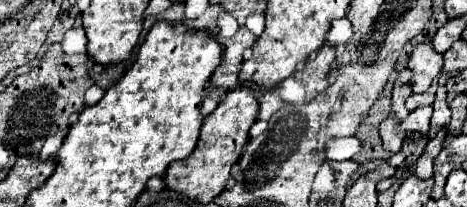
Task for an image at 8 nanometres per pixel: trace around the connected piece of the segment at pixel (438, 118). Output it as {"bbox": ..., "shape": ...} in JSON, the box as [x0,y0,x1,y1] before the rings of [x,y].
{"bbox":[428,87,450,137],"shape":[[[438,87],[436,101],[434,101],[432,107],[434,107],[434,115],[432,115],[432,125],[430,125],[428,137],[434,137],[450,121],[450,107],[448,107],[448,101],[446,101],[446,87]]]}

